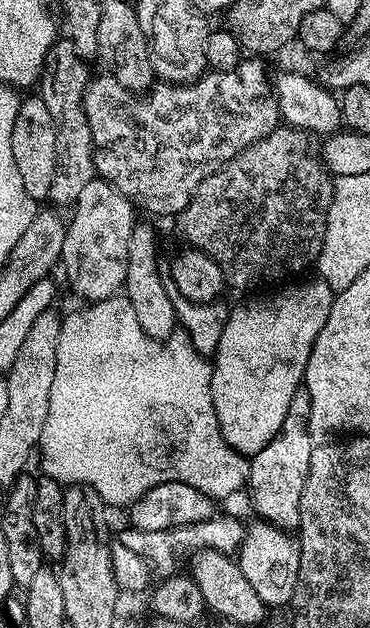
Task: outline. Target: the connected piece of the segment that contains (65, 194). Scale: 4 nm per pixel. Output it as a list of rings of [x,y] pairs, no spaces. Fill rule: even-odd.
[[[58,39],[47,51],[45,66],[39,82],[39,96],[47,103],[47,111],[55,123],[55,175],[51,179],[48,200],[54,206],[72,207],[76,205],[83,187],[95,179],[97,168],[93,162],[91,127],[87,123],[87,111],[83,111],[83,95],[89,85],[90,62],[79,51],[71,39]],[[65,40],[65,41],[64,41]],[[54,201],[54,202],[53,202]]]

